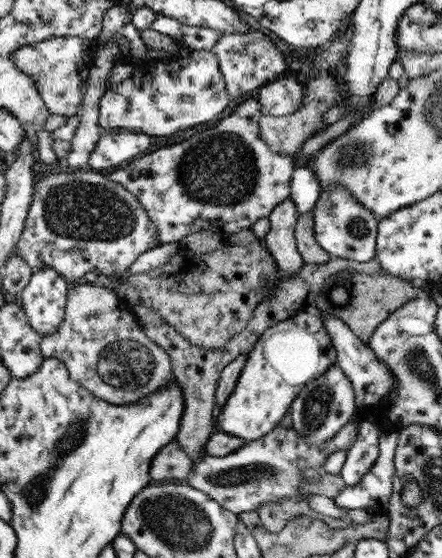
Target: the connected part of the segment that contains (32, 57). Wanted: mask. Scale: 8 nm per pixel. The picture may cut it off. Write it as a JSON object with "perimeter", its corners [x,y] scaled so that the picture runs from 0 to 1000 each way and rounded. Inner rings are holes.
{"perimeter":[[[163,63],[113,66],[104,73],[54,81],[36,88],[36,122],[81,143],[81,161],[90,165],[115,206],[163,208],[181,197],[195,179],[197,140],[201,140],[217,95],[217,73]]]}

